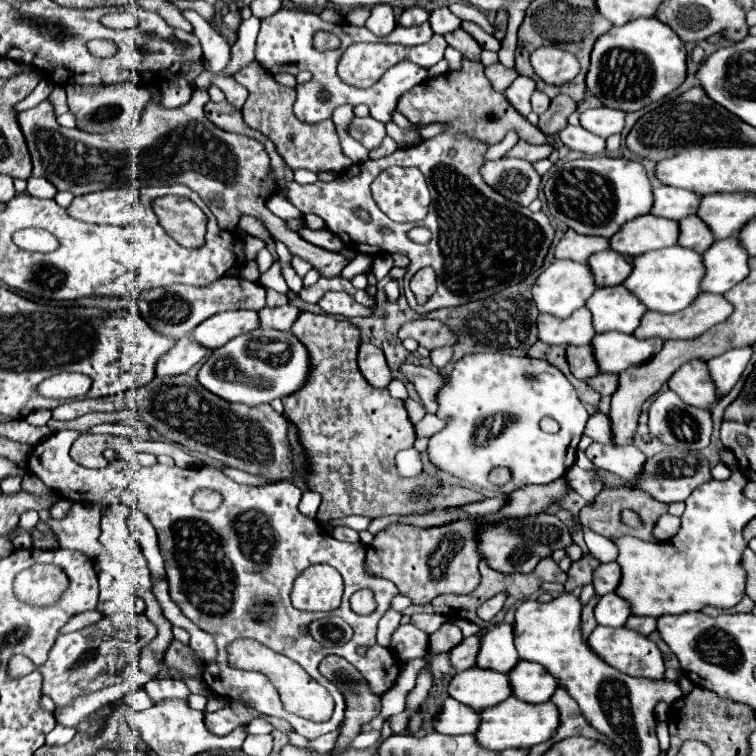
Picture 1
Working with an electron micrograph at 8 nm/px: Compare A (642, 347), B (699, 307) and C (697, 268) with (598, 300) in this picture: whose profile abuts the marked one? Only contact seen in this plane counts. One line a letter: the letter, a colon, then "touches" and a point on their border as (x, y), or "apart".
A: touches (615, 331)
B: touches (640, 321)
C: touches (636, 296)

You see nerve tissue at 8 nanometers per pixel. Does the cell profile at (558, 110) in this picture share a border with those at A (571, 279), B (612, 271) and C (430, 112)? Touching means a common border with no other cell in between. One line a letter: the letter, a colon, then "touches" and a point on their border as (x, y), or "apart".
A: apart
B: apart
C: touches (541, 130)

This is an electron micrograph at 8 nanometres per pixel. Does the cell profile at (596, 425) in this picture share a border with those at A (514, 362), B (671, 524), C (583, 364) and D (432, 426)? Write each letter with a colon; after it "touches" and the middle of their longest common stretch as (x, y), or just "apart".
A: touches (585, 422)
B: apart
C: apart
D: apart

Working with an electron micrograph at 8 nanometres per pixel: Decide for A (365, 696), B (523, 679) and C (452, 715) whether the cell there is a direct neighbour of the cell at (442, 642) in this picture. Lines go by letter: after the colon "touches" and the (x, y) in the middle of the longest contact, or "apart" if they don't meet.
A: apart
B: apart
C: apart

